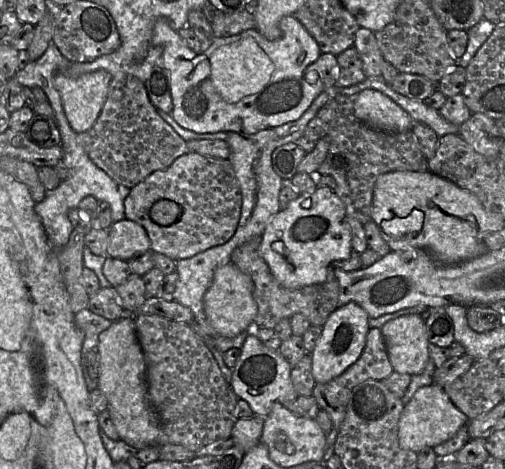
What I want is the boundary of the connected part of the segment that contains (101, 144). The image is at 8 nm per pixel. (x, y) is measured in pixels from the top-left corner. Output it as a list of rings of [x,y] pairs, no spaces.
[[[128,74],[112,77],[98,119],[88,131],[77,134],[77,140],[98,168],[129,189],[188,152],[186,141],[156,112],[144,83]]]

